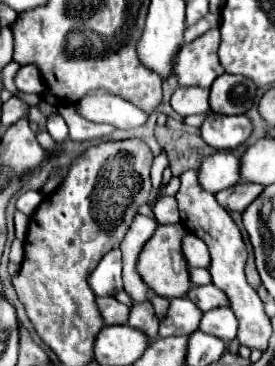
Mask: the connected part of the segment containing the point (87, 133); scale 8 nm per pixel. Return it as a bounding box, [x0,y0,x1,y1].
[58,104,114,140]

